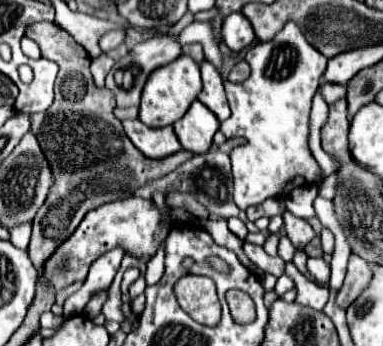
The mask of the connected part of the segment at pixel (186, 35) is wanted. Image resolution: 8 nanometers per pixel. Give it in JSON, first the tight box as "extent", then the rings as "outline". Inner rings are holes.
{"extent":[178,21,222,69],"outline":[[[194,21],[192,25],[188,25],[180,35],[178,35],[178,43],[180,45],[188,45],[190,41],[192,43],[202,43],[204,47],[204,53],[206,53],[206,59],[210,63],[214,63],[218,69],[222,65],[220,61],[220,51],[216,47],[216,39],[214,39],[214,25],[208,21],[208,23],[200,23],[200,21]],[[192,35],[192,37],[190,37]]]}

